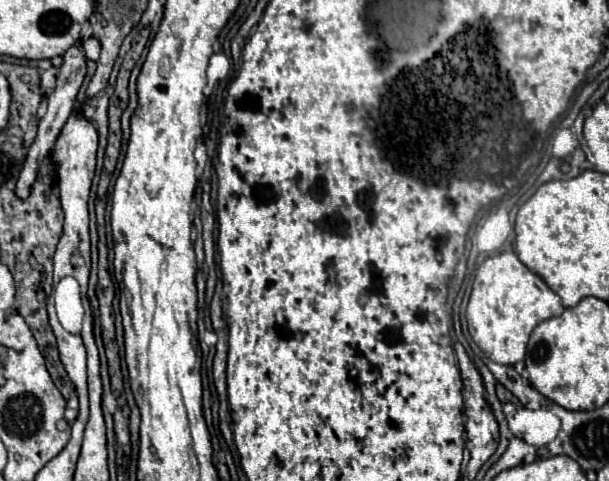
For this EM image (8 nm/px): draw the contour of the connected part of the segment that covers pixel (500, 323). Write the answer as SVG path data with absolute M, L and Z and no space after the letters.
M512 251L488 257L476 271L470 301L466 307L468 331L474 343L500 365L524 361L526 343L534 327L564 311L560 297L532 273Z

